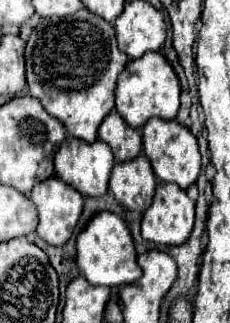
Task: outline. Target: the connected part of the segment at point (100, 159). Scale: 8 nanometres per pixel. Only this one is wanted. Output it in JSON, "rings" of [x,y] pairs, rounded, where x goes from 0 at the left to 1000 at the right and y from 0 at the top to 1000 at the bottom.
{"rings":[[[291,421],[265,440],[257,464],[239,471],[230,508],[239,508],[239,545],[283,557],[283,570],[326,582],[361,607],[448,607],[465,594],[474,533],[483,533],[500,495],[491,495],[491,477],[474,471],[474,452],[448,433],[413,433],[404,446],[387,446],[352,427]]]}

